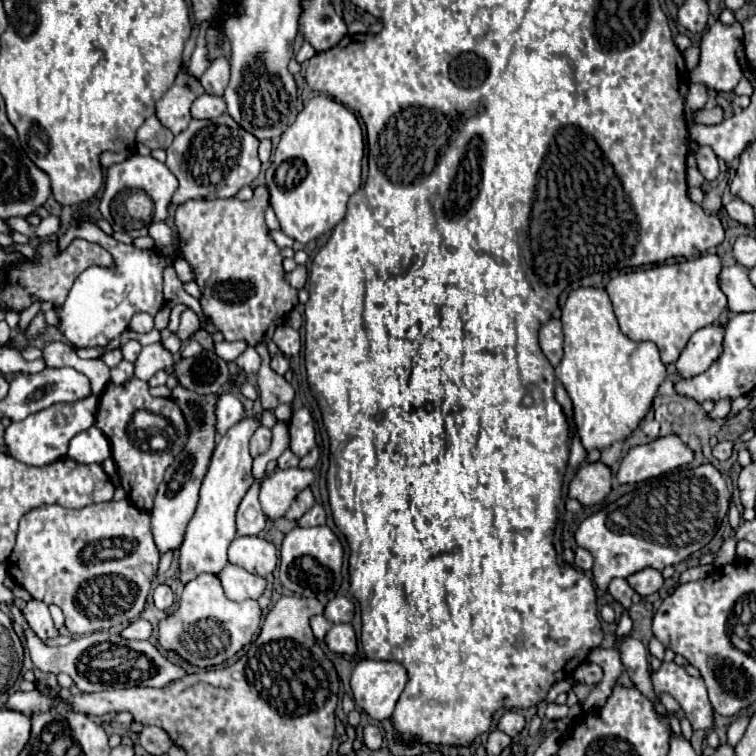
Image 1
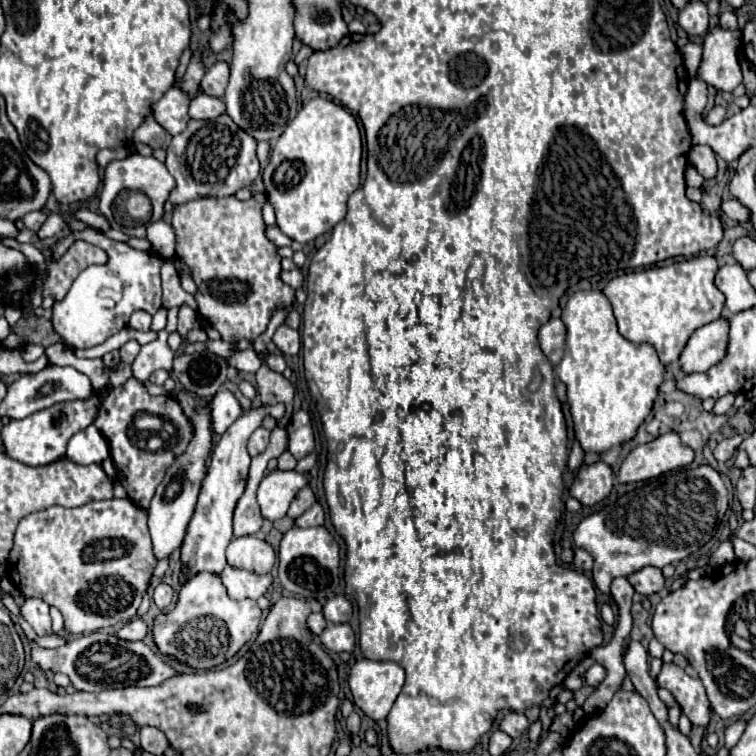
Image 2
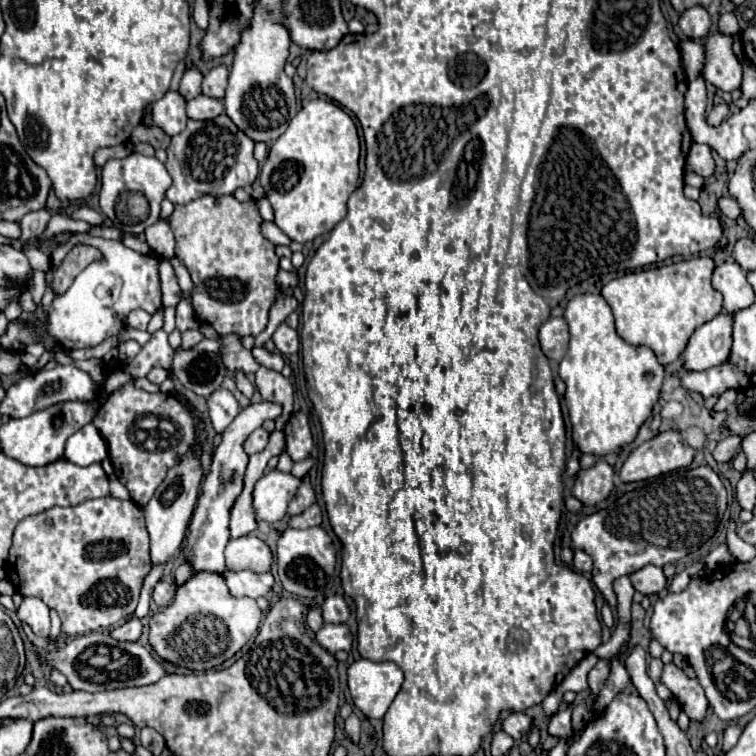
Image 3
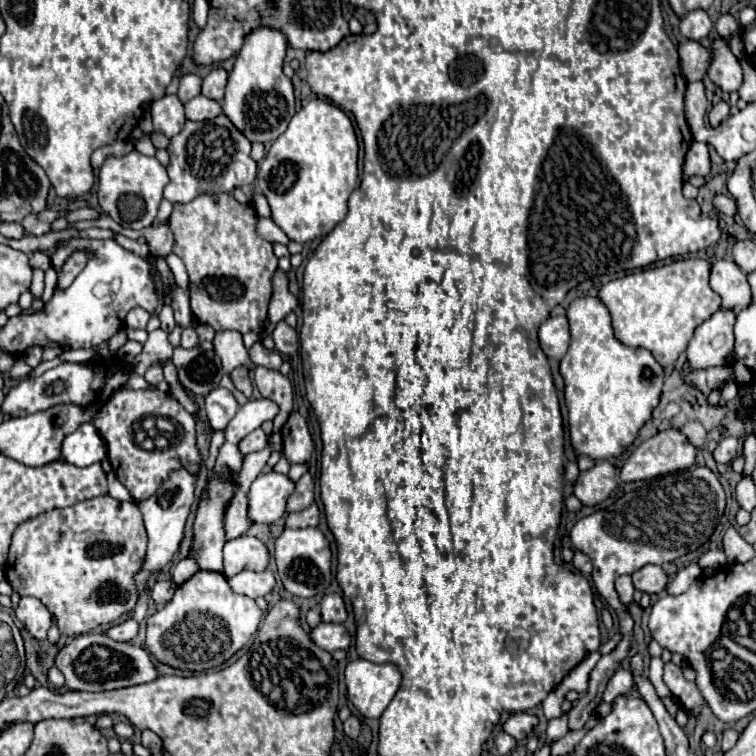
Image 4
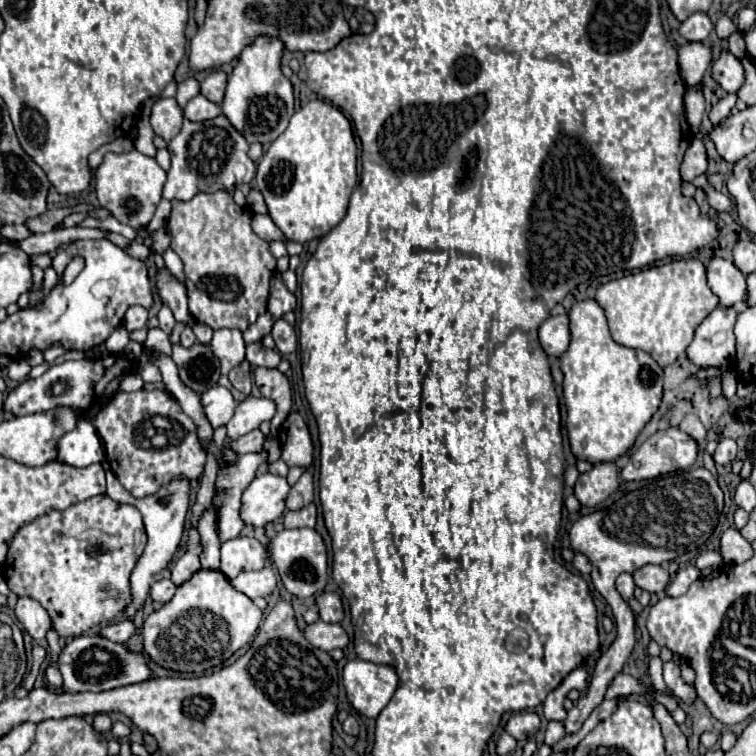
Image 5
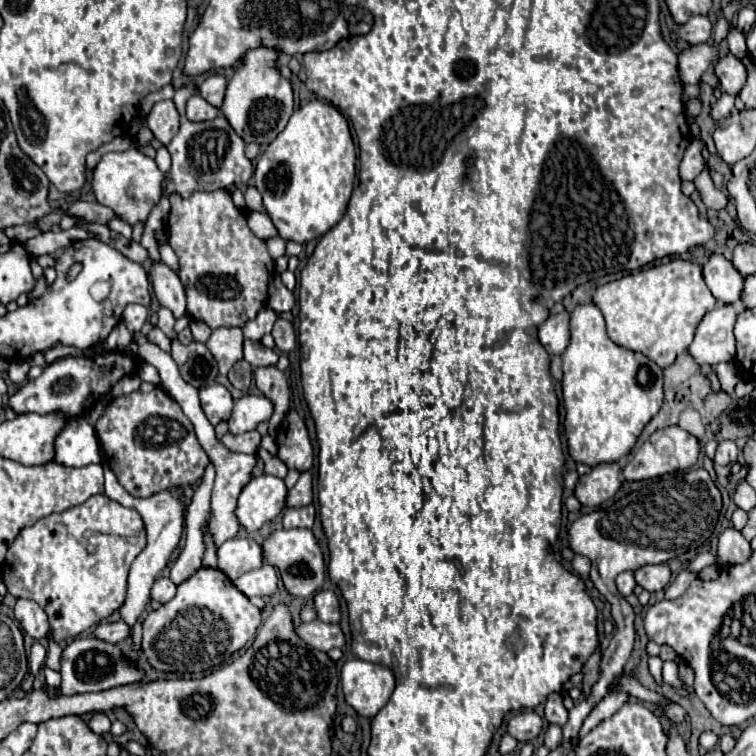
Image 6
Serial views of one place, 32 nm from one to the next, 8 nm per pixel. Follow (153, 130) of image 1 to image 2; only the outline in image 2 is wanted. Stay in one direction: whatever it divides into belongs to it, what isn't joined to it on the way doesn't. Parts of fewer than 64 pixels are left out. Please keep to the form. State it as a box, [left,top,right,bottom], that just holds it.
[134,116,172,148]

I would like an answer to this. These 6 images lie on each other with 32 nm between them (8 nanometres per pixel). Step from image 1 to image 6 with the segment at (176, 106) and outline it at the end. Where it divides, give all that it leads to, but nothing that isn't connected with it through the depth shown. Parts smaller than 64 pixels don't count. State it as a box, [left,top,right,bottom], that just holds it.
[146,100,180,144]

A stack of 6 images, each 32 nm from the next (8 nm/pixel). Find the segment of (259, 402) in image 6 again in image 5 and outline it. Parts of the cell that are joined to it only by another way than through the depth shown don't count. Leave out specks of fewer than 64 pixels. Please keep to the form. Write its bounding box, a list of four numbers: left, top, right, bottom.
[226,396,276,438]

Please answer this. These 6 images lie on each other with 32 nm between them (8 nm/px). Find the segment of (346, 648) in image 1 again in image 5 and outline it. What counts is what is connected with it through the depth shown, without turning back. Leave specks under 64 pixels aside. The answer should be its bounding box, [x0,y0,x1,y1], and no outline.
[302,620,348,652]

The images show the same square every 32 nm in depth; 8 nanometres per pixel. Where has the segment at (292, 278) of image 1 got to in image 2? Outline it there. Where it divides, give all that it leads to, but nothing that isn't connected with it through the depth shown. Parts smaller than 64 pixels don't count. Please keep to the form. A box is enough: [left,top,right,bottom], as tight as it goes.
[280,268,305,289]

